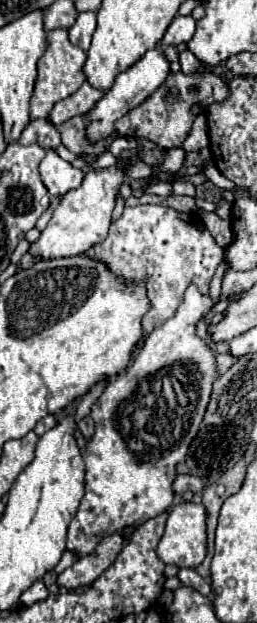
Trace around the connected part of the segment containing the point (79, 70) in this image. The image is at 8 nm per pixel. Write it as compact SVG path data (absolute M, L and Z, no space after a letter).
M55 28L51 32L47 32L47 52L41 56L39 60L39 76L37 76L37 82L35 82L35 90L33 90L33 96L31 96L31 120L47 120L51 108L75 94L79 90L79 86L87 80L85 78L85 72L83 72L83 66L85 66L85 60L87 60L87 54L79 48L79 46L73 46L69 42L69 34L65 28Z

